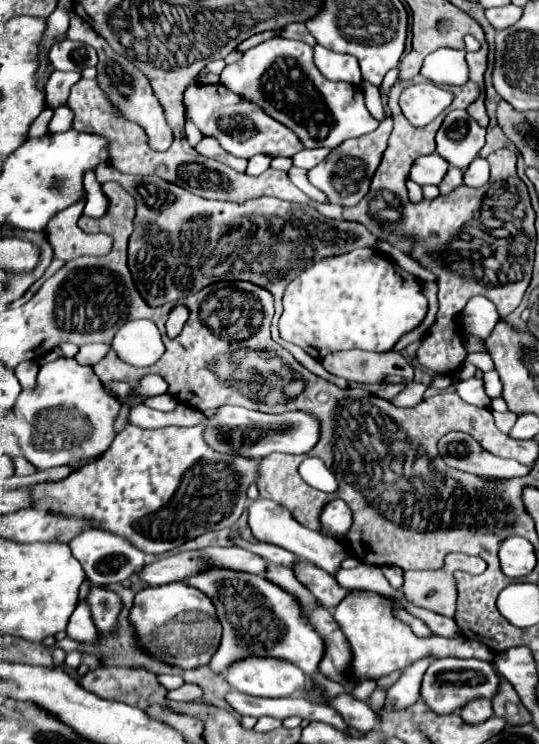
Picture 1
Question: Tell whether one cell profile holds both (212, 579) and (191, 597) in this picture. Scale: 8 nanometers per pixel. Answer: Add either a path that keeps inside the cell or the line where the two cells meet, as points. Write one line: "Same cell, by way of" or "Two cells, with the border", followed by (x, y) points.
Two cells, with the border (187, 583), (204, 592), (213, 601), (217, 618), (222, 626), (219, 647), (208, 665)

